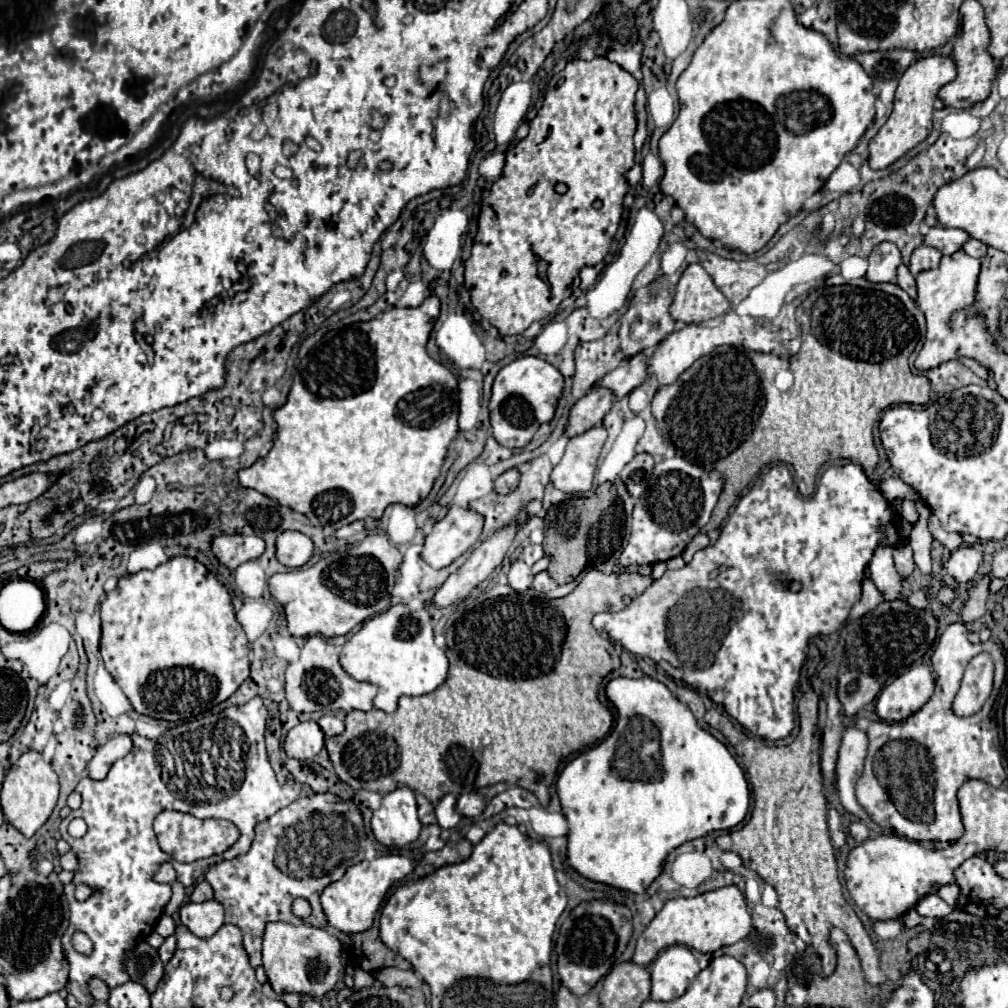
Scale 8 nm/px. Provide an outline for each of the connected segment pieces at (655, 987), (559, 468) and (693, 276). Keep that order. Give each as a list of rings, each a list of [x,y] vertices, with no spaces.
[[[684,945],[664,949],[650,965],[650,999],[672,1001],[684,995],[694,977],[708,967],[711,960],[712,954],[703,954]]]
[[[592,427],[590,431],[572,437],[566,445],[566,453],[550,473],[550,483],[568,495],[582,495],[590,491],[600,449],[606,441],[604,427]]]
[[[698,263],[688,265],[676,285],[676,295],[670,307],[672,319],[684,323],[700,323],[714,319],[728,309],[730,301],[716,287],[704,267]]]

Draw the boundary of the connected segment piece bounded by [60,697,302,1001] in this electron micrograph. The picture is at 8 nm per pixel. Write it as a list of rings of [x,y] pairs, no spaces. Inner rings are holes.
[[[254,697],[244,705],[228,707],[220,715],[176,725],[170,741],[164,737],[154,741],[134,733],[130,753],[112,765],[104,781],[82,777],[76,785],[76,791],[82,795],[82,805],[60,823],[60,835],[70,843],[80,865],[72,883],[64,887],[70,903],[70,923],[62,937],[62,947],[70,963],[70,981],[78,983],[90,1001],[94,1001],[88,993],[88,981],[92,977],[102,979],[110,989],[130,981],[124,953],[132,951],[154,931],[172,895],[170,885],[152,881],[160,863],[170,861],[178,881],[190,887],[210,865],[248,853],[256,823],[300,797],[300,783],[286,781],[280,785],[268,763],[264,745],[266,715],[262,699]],[[162,809],[186,811],[196,817],[228,819],[238,825],[240,839],[222,855],[198,859],[194,863],[178,863],[158,847],[152,831],[154,815]],[[76,817],[82,817],[88,825],[88,833],[82,839],[74,839],[66,831],[68,823]],[[80,883],[92,889],[86,901],[74,897],[74,889]],[[74,931],[82,931],[92,939],[92,957],[82,957],[74,951],[70,943]]]

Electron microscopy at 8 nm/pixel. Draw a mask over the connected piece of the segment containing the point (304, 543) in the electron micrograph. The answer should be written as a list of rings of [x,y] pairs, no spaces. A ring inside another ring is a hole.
[[[284,531],[276,539],[276,557],[286,567],[302,567],[314,555],[314,543],[310,537],[298,531]]]

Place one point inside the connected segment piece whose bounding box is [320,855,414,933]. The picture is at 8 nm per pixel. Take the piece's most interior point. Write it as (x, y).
(350, 904)

